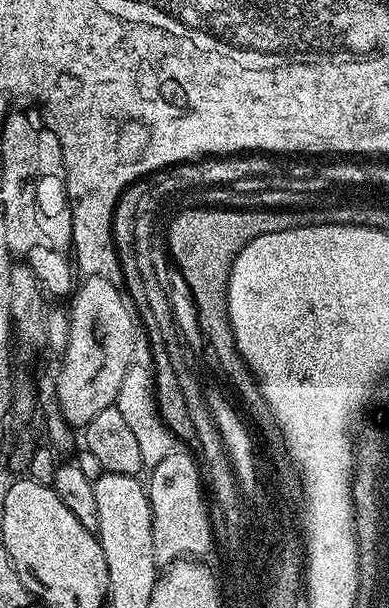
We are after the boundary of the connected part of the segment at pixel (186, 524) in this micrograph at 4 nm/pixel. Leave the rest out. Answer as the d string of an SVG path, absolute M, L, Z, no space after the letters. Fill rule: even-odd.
M184 450L166 454L166 458L151 465L147 473L146 489L149 506L152 508L153 552L160 566L185 558L204 558L214 548L214 524L206 503L206 489L201 483L200 465L192 456L191 460L186 453L180 451Z

